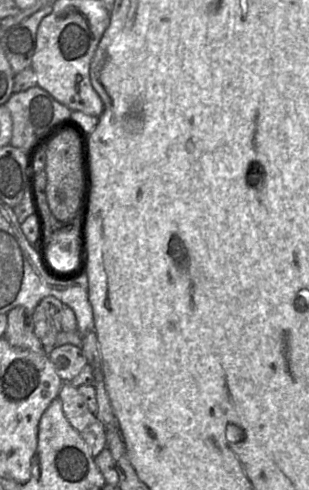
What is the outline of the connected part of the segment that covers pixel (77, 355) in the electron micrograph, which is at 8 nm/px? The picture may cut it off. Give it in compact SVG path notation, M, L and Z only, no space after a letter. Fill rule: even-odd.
M72 344L54 348L49 354L49 359L63 382L71 382L88 364L82 348Z

